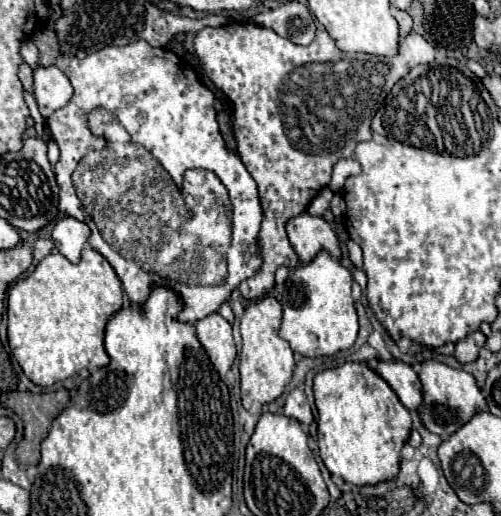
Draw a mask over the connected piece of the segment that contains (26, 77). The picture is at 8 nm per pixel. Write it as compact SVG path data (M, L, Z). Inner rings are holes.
M21 64L21 68L19 68L19 78L21 78L21 82L23 82L23 88L25 88L29 94L33 94L33 70L31 70L27 64Z

